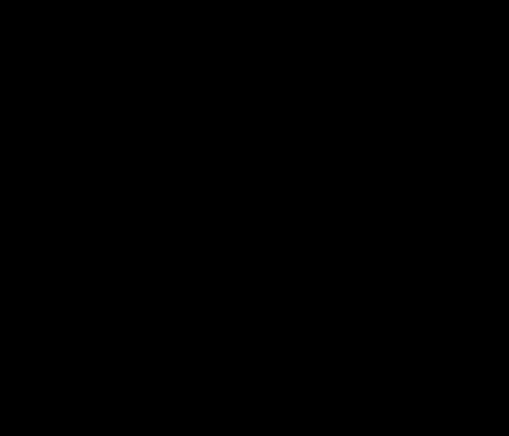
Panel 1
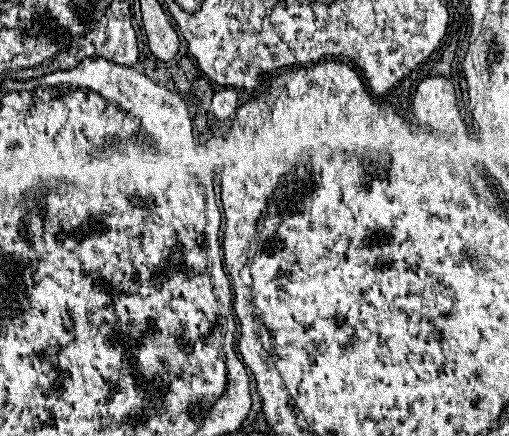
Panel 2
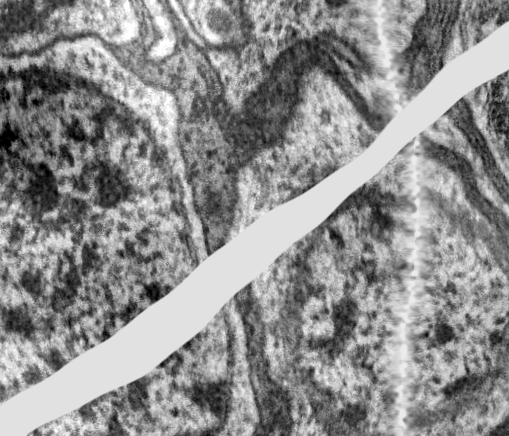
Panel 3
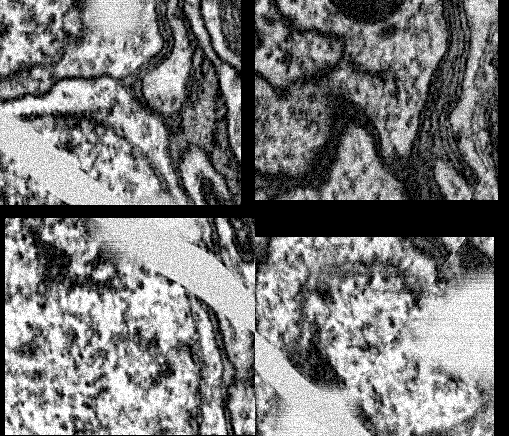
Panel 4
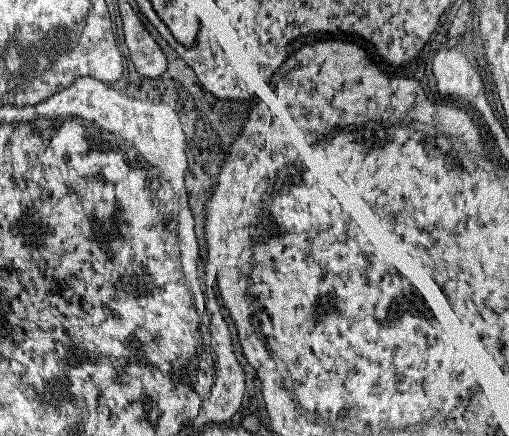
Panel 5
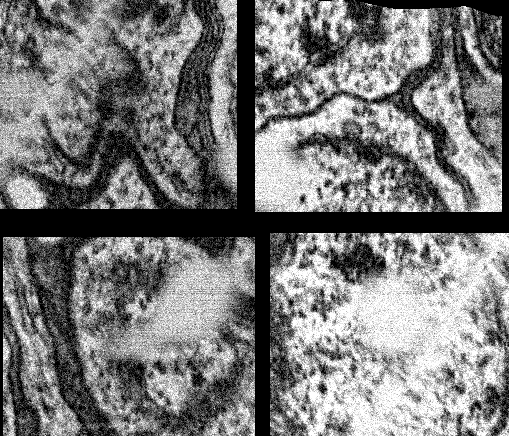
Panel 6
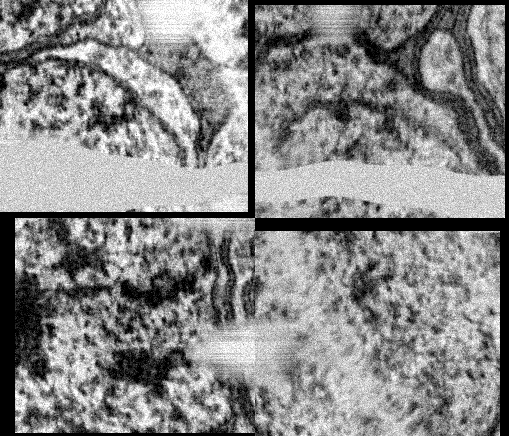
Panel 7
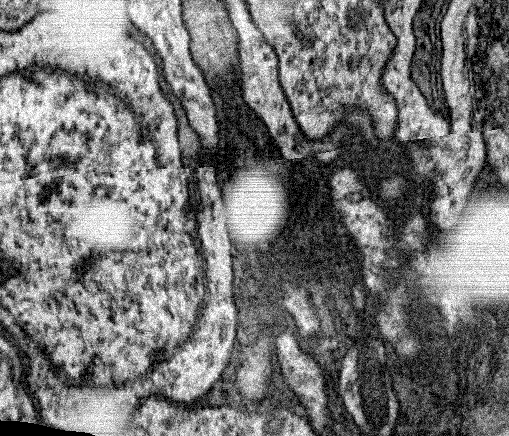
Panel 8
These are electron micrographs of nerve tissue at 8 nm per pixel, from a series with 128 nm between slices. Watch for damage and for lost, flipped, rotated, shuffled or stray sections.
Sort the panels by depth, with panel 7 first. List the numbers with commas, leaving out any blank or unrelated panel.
7, 2, 5, 3, 4, 6, 8

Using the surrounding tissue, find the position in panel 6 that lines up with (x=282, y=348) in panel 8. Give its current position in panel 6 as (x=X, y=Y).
(x=57, y=434)

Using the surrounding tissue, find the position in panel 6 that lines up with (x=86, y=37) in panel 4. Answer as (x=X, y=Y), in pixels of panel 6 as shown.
(x=357, y=51)

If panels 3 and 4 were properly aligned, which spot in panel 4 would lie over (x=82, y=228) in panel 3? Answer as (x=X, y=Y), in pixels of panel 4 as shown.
(x=88, y=295)

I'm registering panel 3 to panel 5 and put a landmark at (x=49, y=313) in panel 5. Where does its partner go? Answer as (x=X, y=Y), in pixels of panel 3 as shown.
(x=41, y=276)

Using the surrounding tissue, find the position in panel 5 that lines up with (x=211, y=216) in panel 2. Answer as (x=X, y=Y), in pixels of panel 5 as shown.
(x=185, y=234)

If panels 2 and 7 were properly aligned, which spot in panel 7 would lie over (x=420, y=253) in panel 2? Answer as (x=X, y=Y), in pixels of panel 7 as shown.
(x=397, y=275)

